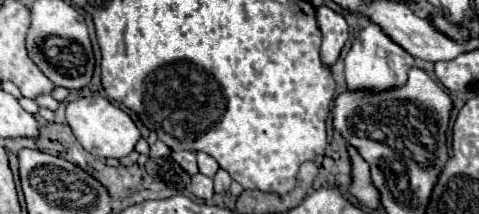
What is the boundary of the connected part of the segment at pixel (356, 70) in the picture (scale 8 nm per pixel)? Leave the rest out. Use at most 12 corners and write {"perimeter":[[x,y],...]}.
{"perimeter":[[372,23],[344,59],[348,91],[390,91],[414,57]]}

